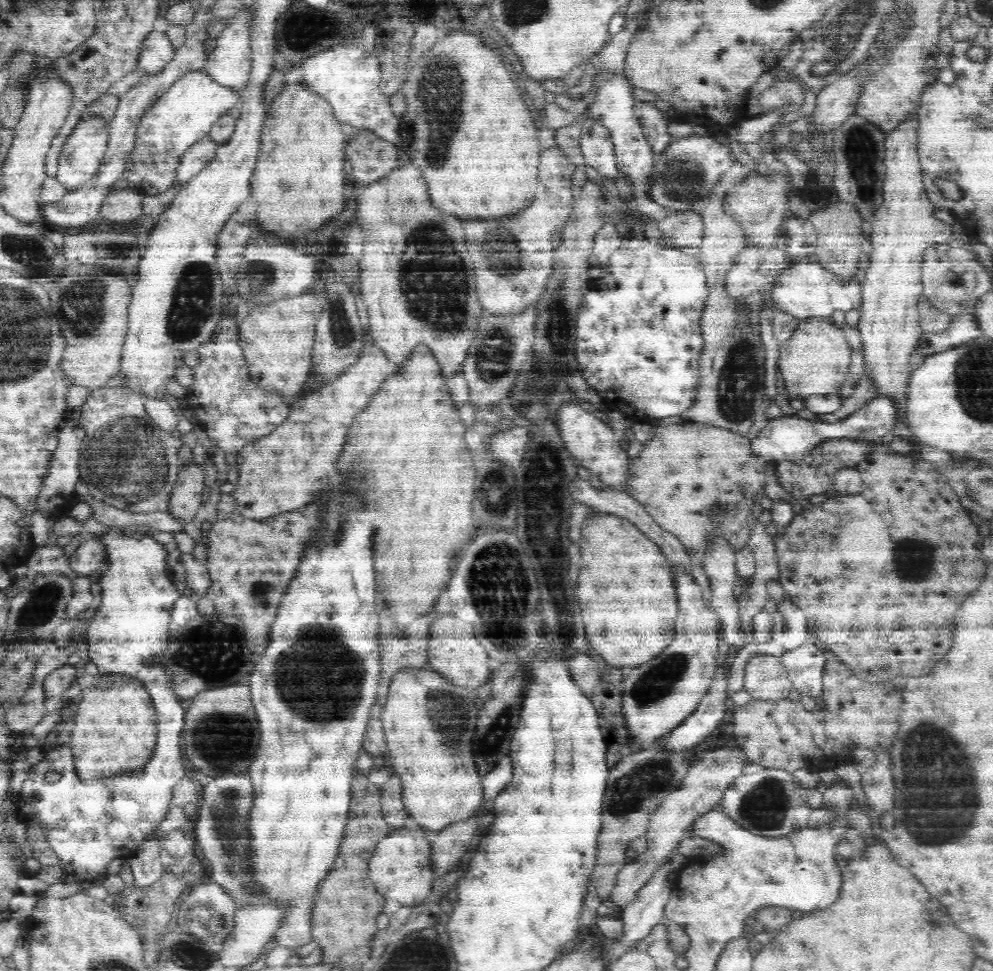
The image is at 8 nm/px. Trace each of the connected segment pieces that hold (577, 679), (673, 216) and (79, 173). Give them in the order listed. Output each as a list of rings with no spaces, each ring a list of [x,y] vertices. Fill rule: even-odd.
[[[572,655],[572,658],[565,662],[565,669],[571,678],[571,681],[584,693],[587,697],[593,693],[596,686],[601,682],[600,666],[596,660],[588,655]]]
[[[670,210],[668,216],[656,221],[662,239],[672,247],[700,248],[703,240],[701,215],[694,211]]]
[[[96,112],[83,114],[70,136],[68,136],[59,155],[58,180],[66,185],[67,189],[75,189],[82,186],[98,172],[98,168],[102,164],[102,155],[105,153],[109,141],[109,120],[102,114],[97,114]]]

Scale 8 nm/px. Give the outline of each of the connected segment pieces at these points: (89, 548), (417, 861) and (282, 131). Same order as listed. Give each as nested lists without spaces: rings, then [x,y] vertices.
[[[88,536],[74,550],[68,558],[69,569],[80,577],[86,577],[100,570],[105,562],[104,549],[101,543],[93,537]]]
[[[398,830],[380,840],[370,860],[369,880],[385,898],[396,900],[402,907],[418,907],[434,887],[429,861],[429,844],[422,830]]]
[[[286,86],[284,92],[280,96],[280,99],[275,102],[275,104],[269,108],[268,119],[266,124],[264,124],[264,130],[262,130],[262,148],[260,148],[260,154],[256,158],[256,168],[252,172],[252,178],[250,178],[250,196],[256,200],[258,204],[258,222],[260,226],[266,230],[266,232],[272,232],[276,238],[286,236],[286,238],[300,238],[300,236],[312,236],[312,234],[320,234],[332,220],[336,220],[344,208],[346,208],[346,196],[344,196],[344,190],[346,190],[346,180],[350,178],[344,174],[344,147],[345,147],[345,137],[341,131],[341,124],[338,120],[332,116],[332,109],[328,107],[328,104],[324,101],[320,101],[320,98],[316,95],[312,95],[312,92],[308,92],[306,88],[302,86]]]

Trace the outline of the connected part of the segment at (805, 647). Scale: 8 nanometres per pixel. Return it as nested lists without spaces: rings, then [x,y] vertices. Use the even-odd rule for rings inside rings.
[[[806,642],[802,646],[784,652],[780,657],[786,666],[787,675],[800,692],[818,694],[822,690],[820,674],[826,664],[826,658],[818,646]]]

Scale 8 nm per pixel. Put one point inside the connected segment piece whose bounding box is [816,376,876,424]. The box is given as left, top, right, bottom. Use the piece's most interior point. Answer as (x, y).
(863, 393)

